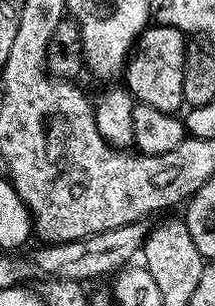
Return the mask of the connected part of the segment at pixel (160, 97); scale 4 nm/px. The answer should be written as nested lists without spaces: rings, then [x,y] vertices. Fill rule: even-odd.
[[[150,25],[142,31],[123,68],[124,86],[128,88],[138,104],[145,103],[167,114],[174,114],[182,110],[185,103],[183,65],[185,64],[186,46],[186,32],[174,27]]]

